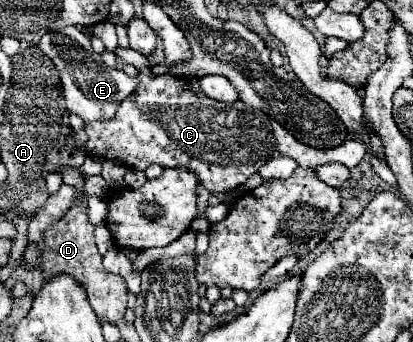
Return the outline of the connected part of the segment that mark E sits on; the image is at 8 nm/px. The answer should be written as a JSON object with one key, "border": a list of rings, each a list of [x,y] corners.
{"border":[[[75,26],[47,32],[41,38],[39,48],[53,60],[53,64],[61,74],[67,110],[81,116],[85,122],[113,118],[113,114],[117,112],[117,106],[137,88],[137,82],[129,78],[123,70],[113,70],[105,66],[101,56],[93,52],[89,36],[79,32]]]}

